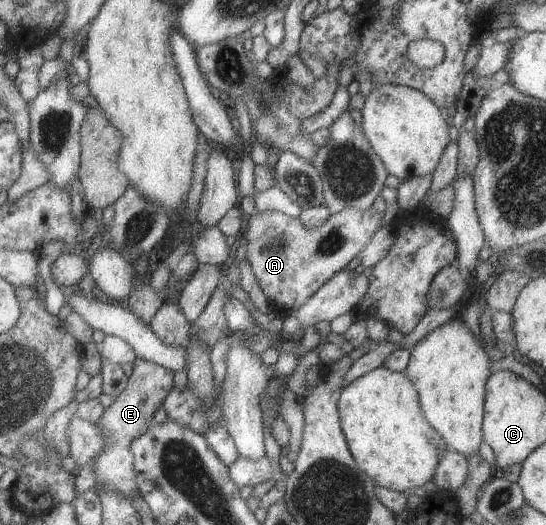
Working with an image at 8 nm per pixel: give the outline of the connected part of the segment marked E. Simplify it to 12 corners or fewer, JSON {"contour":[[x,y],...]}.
{"contour":[[136,359],[93,423],[95,492],[139,495],[130,446],[154,423],[173,371]]}

